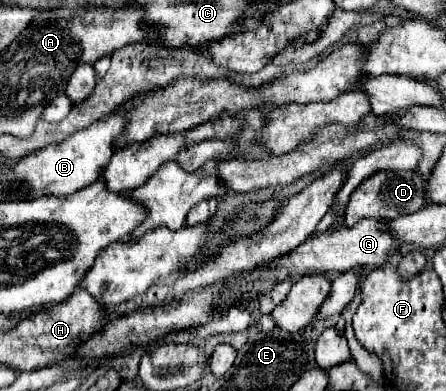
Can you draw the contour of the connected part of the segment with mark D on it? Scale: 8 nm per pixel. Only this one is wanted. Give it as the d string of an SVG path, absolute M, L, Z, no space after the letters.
M380 171L368 177L350 197L344 215L346 227L354 227L364 217L382 217L384 221L388 221L400 215L416 213L418 209L424 207L424 185L426 185L424 179L414 171Z

